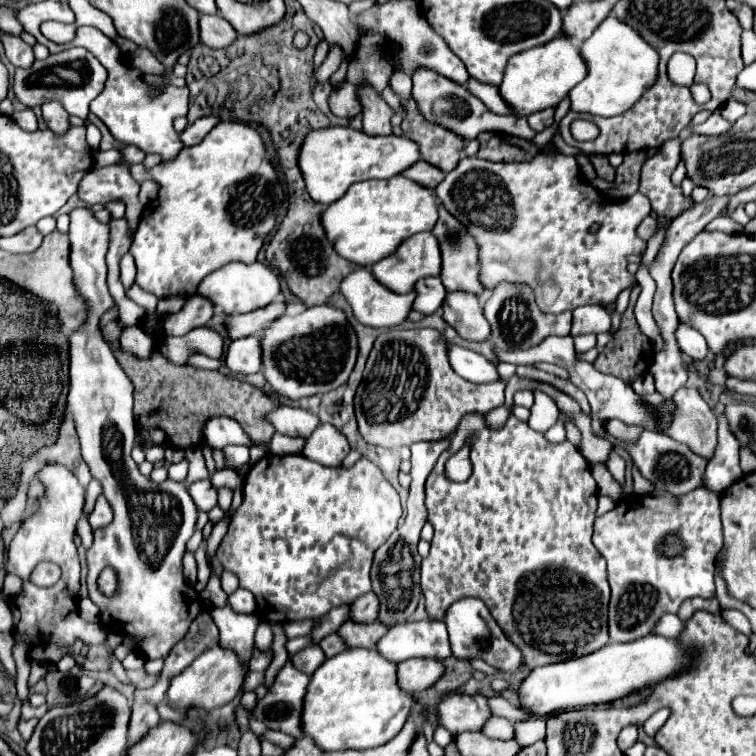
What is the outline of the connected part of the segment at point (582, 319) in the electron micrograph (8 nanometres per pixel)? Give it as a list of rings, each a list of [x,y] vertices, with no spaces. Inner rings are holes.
[[[587,304],[581,308],[573,310],[573,328],[571,336],[579,334],[601,334],[607,332],[611,326],[611,316],[603,306],[597,304]]]

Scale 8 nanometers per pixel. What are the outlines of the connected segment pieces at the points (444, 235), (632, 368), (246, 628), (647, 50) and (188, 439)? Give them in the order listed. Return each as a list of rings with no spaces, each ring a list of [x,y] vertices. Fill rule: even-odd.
[[[439,206],[439,222],[435,224],[435,228],[431,232],[435,234],[435,238],[439,240],[439,246],[441,246],[441,256],[443,256],[441,280],[445,284],[445,288],[449,292],[457,292],[457,290],[469,292],[479,298],[483,294],[487,294],[487,288],[479,280],[479,270],[481,270],[479,244],[477,244],[477,240],[473,240],[473,236],[469,236],[469,230],[463,228],[463,224],[455,216],[451,216],[443,206]]]
[[[635,284],[631,290],[629,306],[621,316],[619,330],[613,334],[611,342],[603,348],[603,352],[595,360],[595,368],[599,372],[615,374],[625,382],[631,382],[637,376],[637,362],[639,362],[639,374],[643,374],[649,368],[649,360],[653,360],[653,344],[639,330],[637,320],[633,316],[639,292],[641,288]]]
[[[229,604],[211,608],[209,616],[219,626],[219,646],[237,652],[241,664],[247,666],[255,648],[253,636],[259,626],[259,618],[255,614],[235,614]]]
[[[607,16],[601,26],[587,38],[581,46],[581,54],[587,60],[589,74],[571,92],[571,110],[587,112],[593,116],[619,116],[627,112],[645,90],[657,82],[659,56],[653,46],[649,46],[629,24]]]
[[[159,314],[159,318],[145,318],[139,326],[145,330],[147,336],[155,340],[155,348],[147,358],[137,358],[125,350],[113,350],[117,362],[125,370],[125,374],[135,384],[135,420],[141,418],[141,426],[145,430],[159,428],[167,434],[167,440],[173,448],[201,448],[203,444],[203,428],[205,422],[213,416],[229,416],[237,420],[245,432],[257,442],[269,442],[275,428],[265,420],[265,416],[275,408],[275,402],[259,388],[249,382],[241,382],[237,378],[229,378],[221,372],[193,368],[189,364],[171,364],[161,352],[159,344],[165,336],[163,322],[167,316]],[[157,324],[159,324],[159,338],[157,338]]]

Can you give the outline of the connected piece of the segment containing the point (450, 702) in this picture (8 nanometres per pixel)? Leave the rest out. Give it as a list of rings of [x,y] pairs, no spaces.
[[[451,694],[439,704],[439,720],[453,736],[461,732],[481,732],[491,716],[493,712],[483,694]]]

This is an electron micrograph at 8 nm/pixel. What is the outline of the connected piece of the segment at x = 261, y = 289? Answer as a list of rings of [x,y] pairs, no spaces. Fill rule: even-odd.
[[[231,262],[227,266],[219,268],[217,272],[213,272],[211,276],[207,276],[199,286],[199,294],[207,296],[225,314],[253,312],[257,308],[265,308],[281,294],[281,280],[279,280],[279,274],[273,268],[269,268],[267,264]]]

